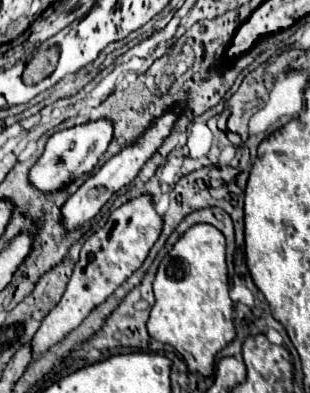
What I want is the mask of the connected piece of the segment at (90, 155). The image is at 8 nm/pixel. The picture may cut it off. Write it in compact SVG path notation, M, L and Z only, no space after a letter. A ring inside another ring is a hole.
M109 118L91 120L91 122L85 122L85 124L55 132L47 140L43 156L31 168L31 184L35 184L35 188L39 188L43 192L61 190L63 186L67 186L75 178L79 178L83 174L89 174L97 166L101 154L105 154L111 140L113 140L113 122Z

